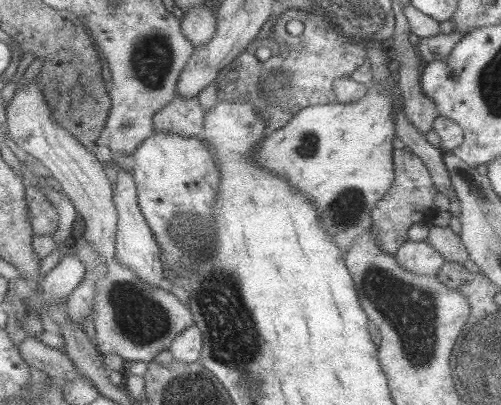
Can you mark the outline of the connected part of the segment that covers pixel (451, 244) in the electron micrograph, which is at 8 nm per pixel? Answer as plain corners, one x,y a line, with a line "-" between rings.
431,226
424,240
436,249
444,262
462,265
468,259
467,251
460,241
460,237
455,235
448,226

